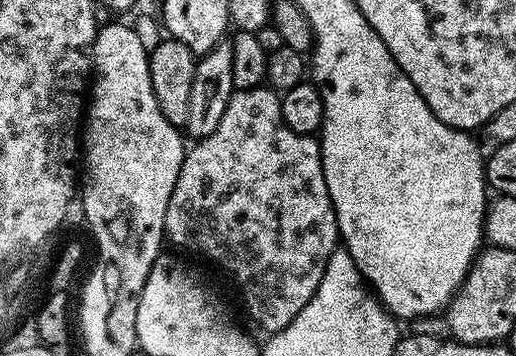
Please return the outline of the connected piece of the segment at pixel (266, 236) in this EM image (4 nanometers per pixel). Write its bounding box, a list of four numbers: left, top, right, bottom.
[164,85,339,335]

